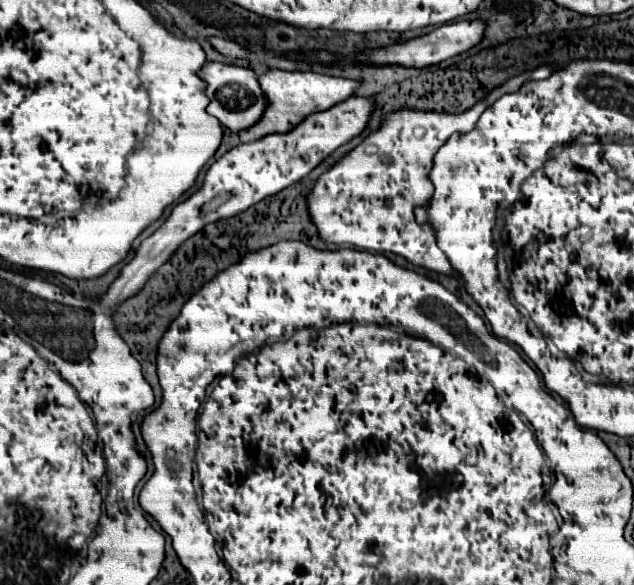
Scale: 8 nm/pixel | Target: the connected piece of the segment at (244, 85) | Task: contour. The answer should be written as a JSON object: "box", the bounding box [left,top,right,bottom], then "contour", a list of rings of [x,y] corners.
{"box":[200,62,266,132],"contour":[[[206,62],[200,70],[200,78],[206,82],[204,94],[210,100],[208,112],[232,132],[240,132],[248,128],[262,116],[262,110],[266,108],[266,98],[258,86],[256,74],[250,68],[242,68],[226,62]]]}

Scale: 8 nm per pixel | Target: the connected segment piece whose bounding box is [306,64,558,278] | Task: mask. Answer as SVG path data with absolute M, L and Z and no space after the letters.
M540 64L534 70L508 78L502 86L490 90L482 102L476 102L461 114L398 108L382 116L380 128L370 132L362 144L352 148L328 172L324 172L306 196L308 214L318 228L320 240L326 244L352 244L362 250L392 252L414 266L458 278L446 254L436 244L434 228L430 224L418 224L414 218L414 208L428 206L434 194L430 182L434 154L458 130L468 132L474 129L476 121L496 98L518 90L528 80L548 78L554 70L558 70L558 66Z

